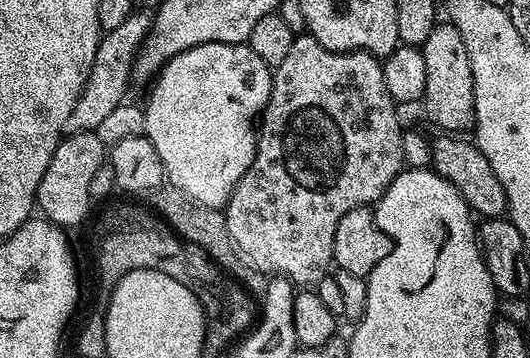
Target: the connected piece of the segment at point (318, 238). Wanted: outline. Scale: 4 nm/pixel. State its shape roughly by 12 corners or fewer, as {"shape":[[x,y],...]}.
{"shape":[[296,36],[227,200],[248,270],[318,286],[403,172],[380,58]]}

